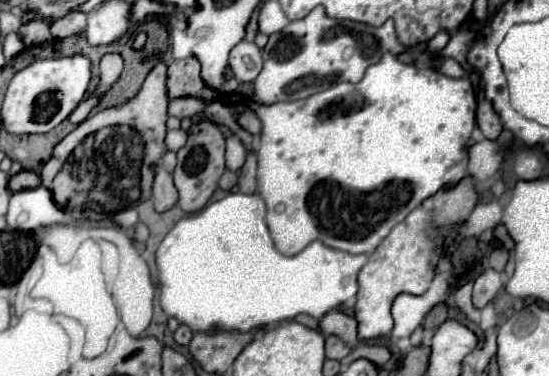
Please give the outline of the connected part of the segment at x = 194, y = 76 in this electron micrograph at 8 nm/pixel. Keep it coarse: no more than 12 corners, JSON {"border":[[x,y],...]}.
{"border":[[195,56],[167,70],[169,98],[203,98],[219,92],[203,82]]}

